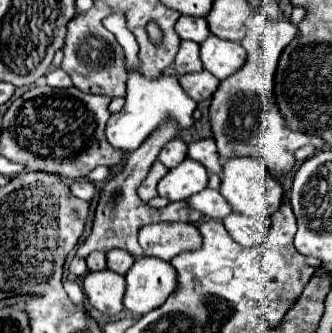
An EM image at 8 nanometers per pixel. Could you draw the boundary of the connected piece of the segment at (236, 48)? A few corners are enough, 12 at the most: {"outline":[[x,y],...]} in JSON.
{"outline":[[210,35],[200,45],[200,59],[218,79],[246,63],[240,43]]}

